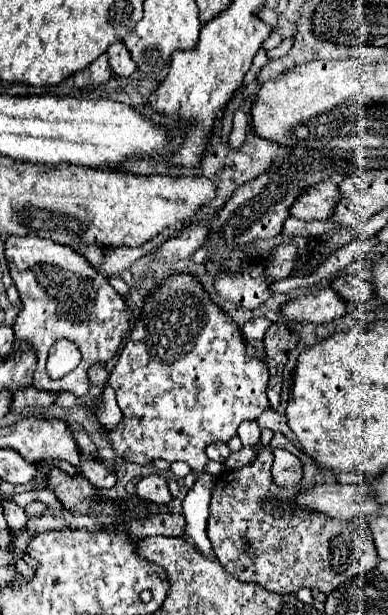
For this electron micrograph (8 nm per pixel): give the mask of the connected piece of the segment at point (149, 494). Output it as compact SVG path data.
M158 475L142 477L136 483L136 495L142 501L156 503L156 505L166 505L172 499L172 495L168 491L168 485L166 485L166 479L164 477L158 477Z

